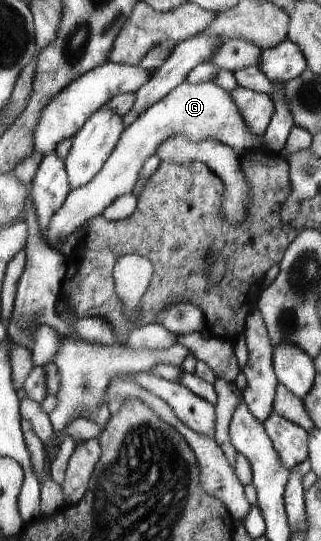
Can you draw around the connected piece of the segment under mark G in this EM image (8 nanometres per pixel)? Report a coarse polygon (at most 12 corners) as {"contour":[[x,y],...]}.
{"contour":[[185,81],[129,125],[47,227],[55,245],[133,192],[173,135],[262,149],[229,91]]}

